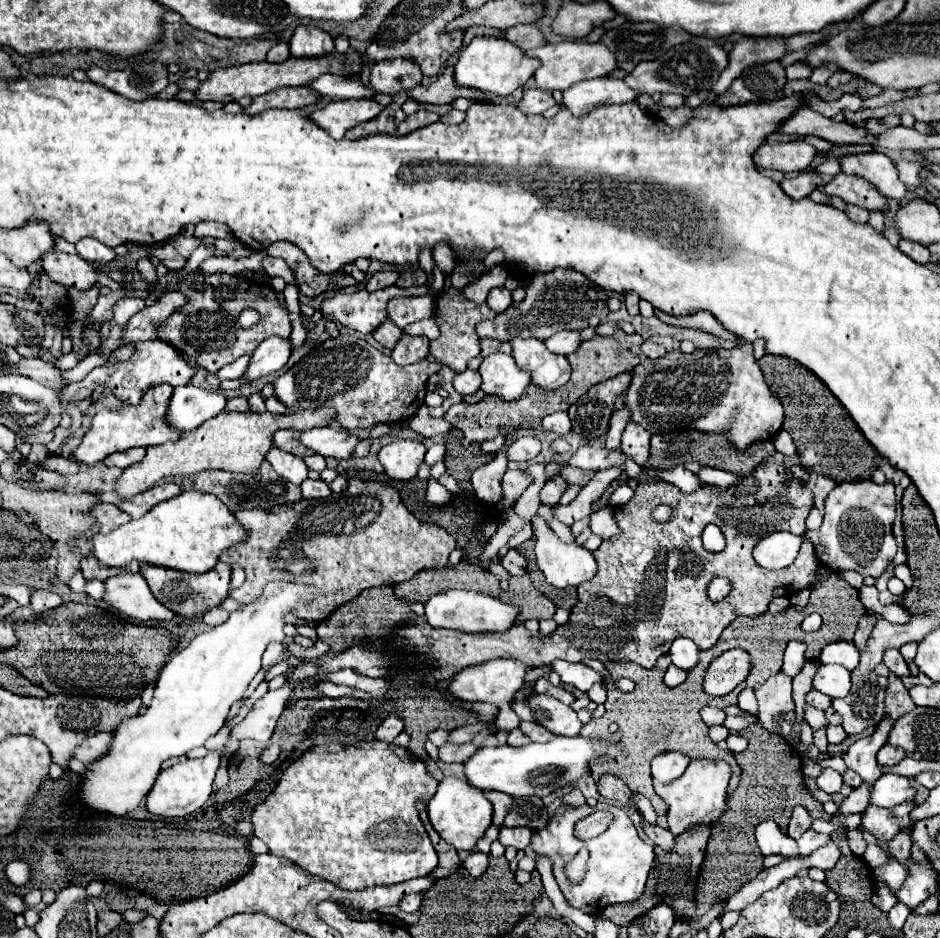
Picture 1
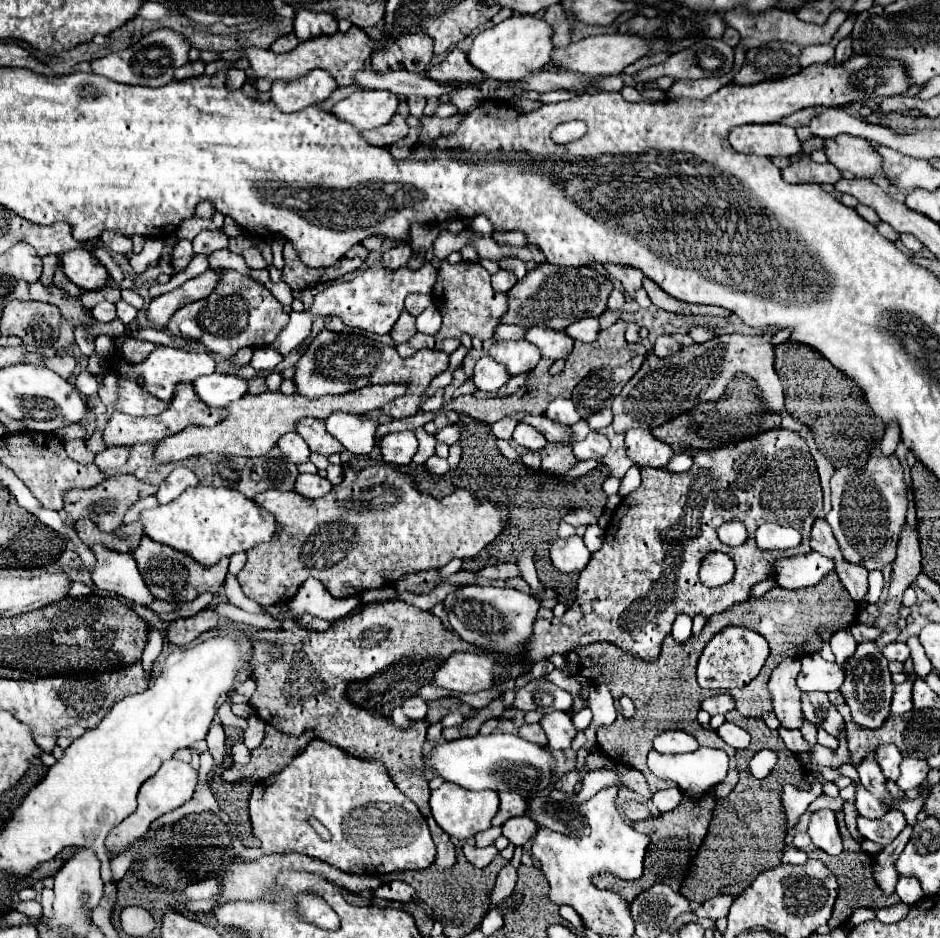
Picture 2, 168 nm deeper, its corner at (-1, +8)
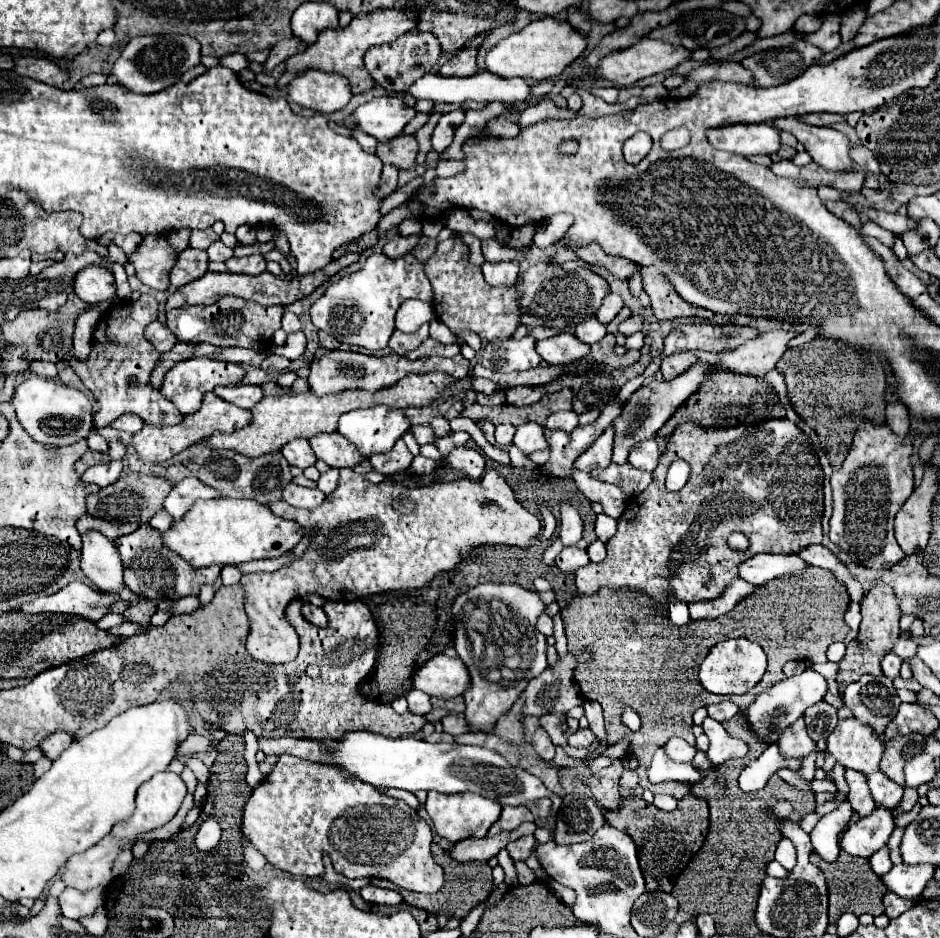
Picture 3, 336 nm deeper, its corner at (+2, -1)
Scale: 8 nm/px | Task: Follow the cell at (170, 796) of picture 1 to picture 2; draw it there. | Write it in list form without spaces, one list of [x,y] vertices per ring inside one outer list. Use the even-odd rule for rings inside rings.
[[[177,759],[165,761],[165,763],[161,765],[161,769],[159,769],[153,777],[149,777],[149,779],[143,783],[143,787],[141,787],[141,791],[139,791],[139,807],[137,807],[137,811],[131,813],[127,819],[123,819],[121,825],[117,825],[117,827],[109,833],[105,845],[107,845],[109,849],[115,849],[115,851],[127,847],[133,839],[141,837],[157,817],[161,817],[161,815],[165,815],[165,813],[169,813],[169,811],[181,807],[183,803],[187,803],[187,801],[193,797],[193,793],[195,793],[195,789],[197,789],[197,783],[199,783],[199,771],[193,769],[191,763],[177,761]]]

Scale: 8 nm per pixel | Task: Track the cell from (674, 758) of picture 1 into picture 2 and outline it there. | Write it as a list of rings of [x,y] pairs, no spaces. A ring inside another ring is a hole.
[[[665,731],[665,733],[657,735],[653,741],[653,749],[657,753],[667,753],[667,755],[695,751],[697,747],[699,747],[699,743],[695,741],[695,737],[691,737],[685,731]]]

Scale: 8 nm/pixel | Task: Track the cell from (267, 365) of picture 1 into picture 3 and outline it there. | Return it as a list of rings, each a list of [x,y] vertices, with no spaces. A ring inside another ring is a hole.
[[[412,252],[400,258],[370,254],[362,270],[330,282],[330,288],[324,292],[324,296],[312,304],[310,314],[316,315],[311,318],[318,329],[334,334],[338,342],[356,344],[368,350],[382,350],[388,346],[388,340],[394,332],[394,316],[400,304],[408,298],[432,300],[432,296],[434,294],[424,272],[424,264]]]

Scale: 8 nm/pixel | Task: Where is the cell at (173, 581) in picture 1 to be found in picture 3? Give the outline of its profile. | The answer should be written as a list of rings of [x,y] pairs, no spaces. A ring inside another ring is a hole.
[[[142,524],[136,532],[116,538],[116,548],[122,558],[124,566],[124,582],[130,590],[136,594],[148,598],[148,600],[160,600],[160,598],[182,598],[182,596],[198,596],[200,586],[206,582],[216,582],[220,576],[220,566],[206,566],[206,568],[194,568],[186,560],[182,560],[176,552],[168,550],[162,542],[162,534],[154,530],[148,524]]]

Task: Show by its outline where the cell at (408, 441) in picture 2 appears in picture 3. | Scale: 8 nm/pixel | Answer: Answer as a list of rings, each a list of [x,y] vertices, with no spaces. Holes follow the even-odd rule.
[[[398,440],[396,446],[394,446],[390,452],[372,454],[372,458],[368,458],[368,460],[370,460],[370,464],[372,464],[372,468],[374,468],[376,472],[390,476],[390,474],[396,474],[396,472],[406,470],[406,468],[412,464],[412,458],[414,458],[414,456],[412,456],[410,450],[406,448],[406,444],[404,444],[402,440]]]

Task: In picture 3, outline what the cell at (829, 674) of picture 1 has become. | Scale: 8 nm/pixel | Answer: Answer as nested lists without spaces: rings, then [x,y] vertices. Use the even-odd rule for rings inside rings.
[[[808,668],[802,674],[798,674],[798,676],[784,678],[782,682],[770,686],[768,690],[760,692],[752,700],[752,704],[746,710],[748,726],[750,726],[752,732],[756,732],[762,738],[762,742],[774,744],[774,742],[778,742],[778,738],[784,732],[784,728],[792,726],[796,722],[796,718],[800,718],[808,706],[812,706],[812,704],[816,704],[816,702],[820,702],[824,698],[826,690],[828,690],[826,680],[818,672],[808,670]]]

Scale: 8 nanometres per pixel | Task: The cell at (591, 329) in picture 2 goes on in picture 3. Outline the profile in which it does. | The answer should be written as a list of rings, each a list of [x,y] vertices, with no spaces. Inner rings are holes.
[[[590,318],[588,322],[580,322],[580,326],[576,326],[576,336],[586,344],[596,344],[606,334],[608,334],[608,326],[600,324],[596,318]]]

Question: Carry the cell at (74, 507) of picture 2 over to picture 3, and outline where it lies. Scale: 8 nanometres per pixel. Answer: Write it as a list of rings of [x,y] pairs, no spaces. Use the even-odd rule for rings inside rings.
[[[124,474],[114,484],[102,488],[96,494],[90,494],[86,498],[88,512],[98,518],[114,520],[114,522],[136,522],[136,524],[148,524],[148,520],[164,510],[164,498],[170,494],[174,482],[168,482],[166,478],[150,476],[150,474]]]

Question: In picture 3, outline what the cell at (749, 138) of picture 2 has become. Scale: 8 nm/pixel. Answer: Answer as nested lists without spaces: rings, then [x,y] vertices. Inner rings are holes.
[[[764,122],[710,128],[706,138],[714,148],[740,156],[774,154],[780,148],[780,132]]]

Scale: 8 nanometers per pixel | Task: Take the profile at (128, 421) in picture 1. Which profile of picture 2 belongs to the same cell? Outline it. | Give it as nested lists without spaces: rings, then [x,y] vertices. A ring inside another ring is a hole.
[[[179,383],[175,387],[175,397],[171,399],[167,411],[163,411],[157,417],[131,417],[131,415],[123,415],[121,411],[113,411],[107,427],[103,429],[103,441],[107,447],[111,445],[137,445],[137,443],[157,443],[163,437],[175,435],[179,431],[183,431],[189,425],[201,425],[201,427],[211,427],[215,423],[219,423],[225,417],[223,409],[211,409],[207,405],[203,405],[197,395],[193,393],[193,385],[191,383]]]

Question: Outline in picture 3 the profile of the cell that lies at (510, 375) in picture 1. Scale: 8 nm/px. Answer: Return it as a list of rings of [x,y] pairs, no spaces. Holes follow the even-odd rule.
[[[524,336],[522,340],[496,340],[488,342],[482,348],[482,364],[488,370],[496,372],[514,372],[514,370],[530,370],[542,362],[536,352],[536,340],[532,336]]]

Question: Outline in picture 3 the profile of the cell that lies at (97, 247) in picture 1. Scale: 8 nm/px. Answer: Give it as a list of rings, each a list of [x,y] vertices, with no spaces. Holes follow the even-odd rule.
[[[132,232],[132,234],[114,234],[114,238],[112,238],[112,244],[120,246],[128,256],[138,248],[140,242],[142,242],[142,236],[136,234],[136,232]]]

